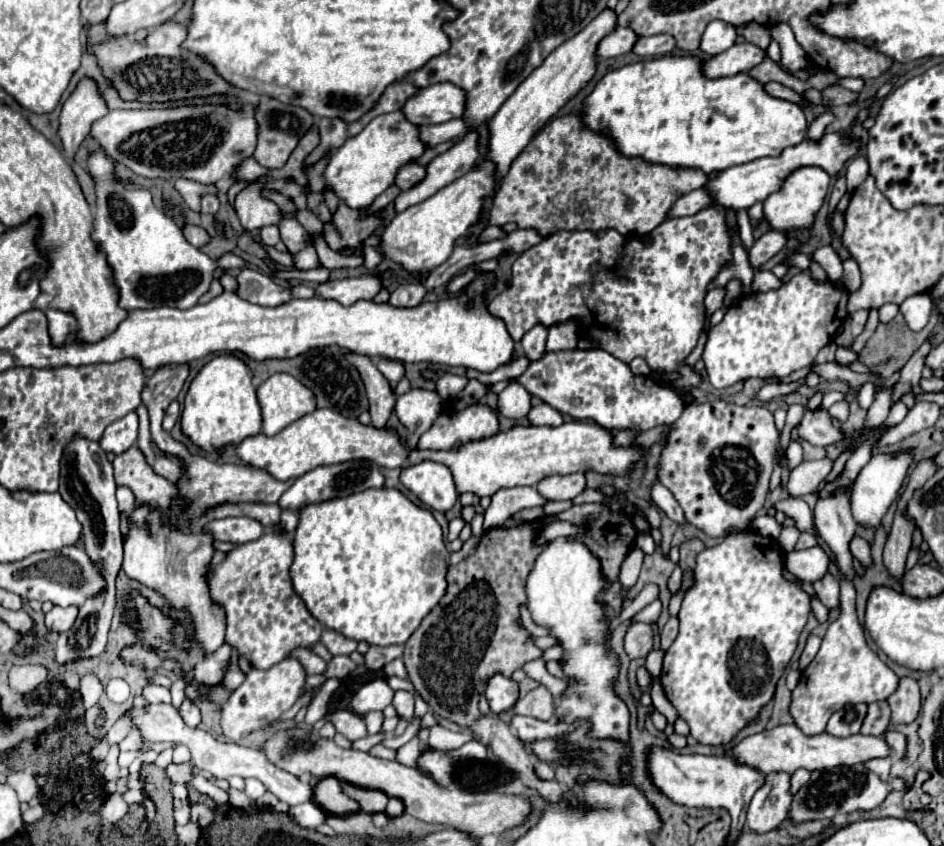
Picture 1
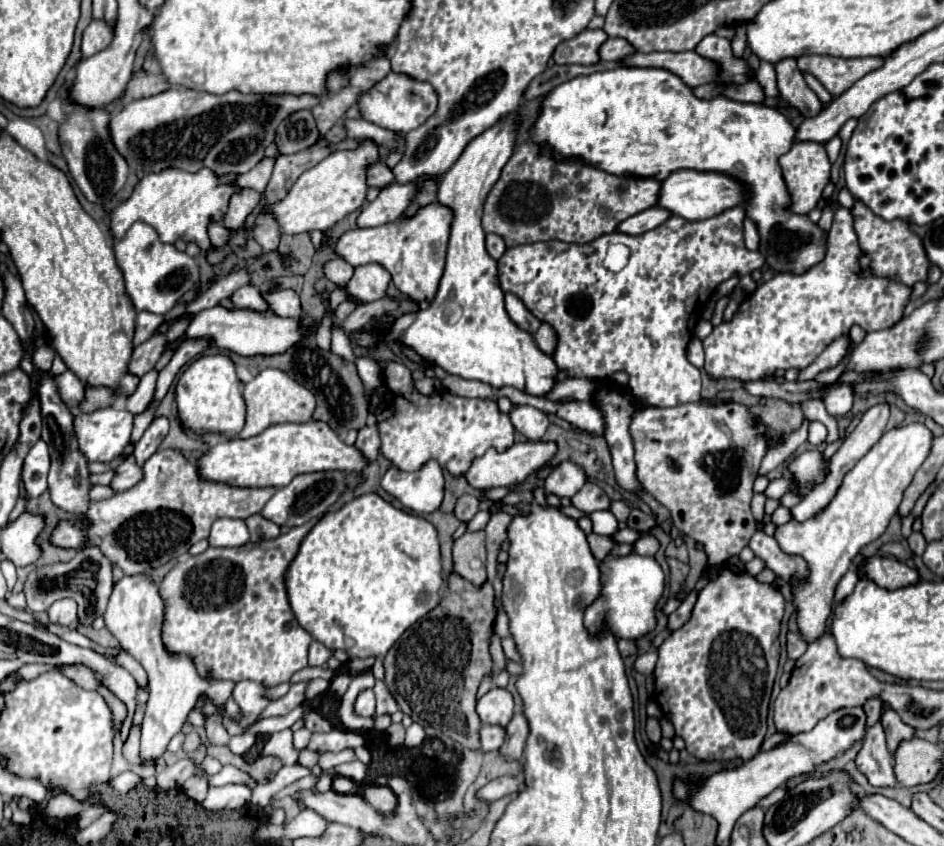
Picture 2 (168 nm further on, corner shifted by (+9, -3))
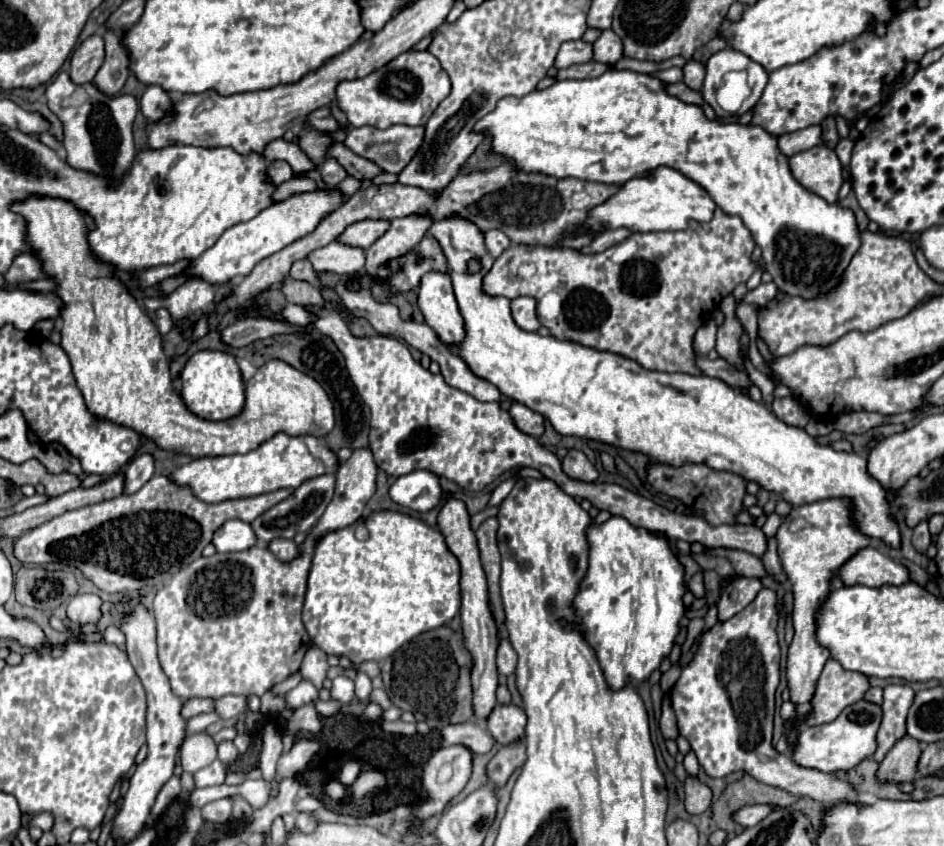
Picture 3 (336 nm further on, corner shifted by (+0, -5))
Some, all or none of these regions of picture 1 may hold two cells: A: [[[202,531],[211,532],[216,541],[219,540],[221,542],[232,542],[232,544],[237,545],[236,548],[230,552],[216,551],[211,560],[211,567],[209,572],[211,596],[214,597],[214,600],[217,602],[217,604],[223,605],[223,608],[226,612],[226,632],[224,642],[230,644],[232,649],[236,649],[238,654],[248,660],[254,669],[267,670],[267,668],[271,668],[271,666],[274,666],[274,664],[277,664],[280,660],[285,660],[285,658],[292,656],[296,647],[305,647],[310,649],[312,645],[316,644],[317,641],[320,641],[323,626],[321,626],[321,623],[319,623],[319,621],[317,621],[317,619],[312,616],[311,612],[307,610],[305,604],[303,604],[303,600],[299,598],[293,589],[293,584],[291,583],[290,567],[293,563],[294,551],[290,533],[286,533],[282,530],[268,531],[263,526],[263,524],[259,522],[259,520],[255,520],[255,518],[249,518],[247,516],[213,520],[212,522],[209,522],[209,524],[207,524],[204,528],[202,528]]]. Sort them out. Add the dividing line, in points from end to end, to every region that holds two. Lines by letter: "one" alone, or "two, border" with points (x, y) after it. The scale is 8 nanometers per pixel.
A: two, border (267, 530), (257, 539), (237, 545)

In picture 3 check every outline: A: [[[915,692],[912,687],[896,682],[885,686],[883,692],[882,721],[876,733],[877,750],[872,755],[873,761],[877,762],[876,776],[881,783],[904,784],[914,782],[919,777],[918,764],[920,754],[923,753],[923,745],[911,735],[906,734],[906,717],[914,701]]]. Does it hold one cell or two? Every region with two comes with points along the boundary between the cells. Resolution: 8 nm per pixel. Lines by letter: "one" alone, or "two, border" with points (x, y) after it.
A: two, border (906, 735), (903, 735), (884, 755), (880, 764)

